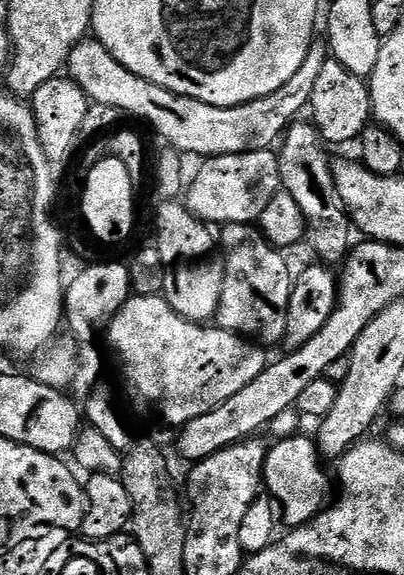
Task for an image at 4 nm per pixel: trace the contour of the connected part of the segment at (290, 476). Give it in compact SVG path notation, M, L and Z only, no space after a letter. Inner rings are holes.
M287 435L282 441L270 446L265 453L260 471L261 481L269 497L279 506L281 521L285 527L295 528L312 521L325 505L328 478L322 470L322 458L315 441L308 435Z

